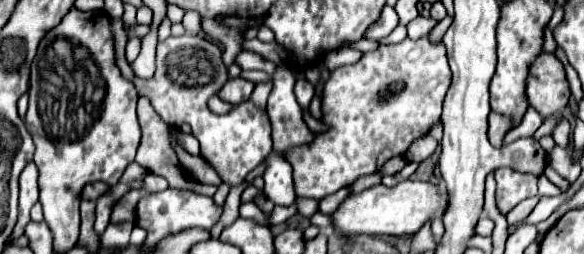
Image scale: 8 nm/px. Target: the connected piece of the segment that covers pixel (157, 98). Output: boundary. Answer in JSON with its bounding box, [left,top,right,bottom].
[130,34,270,186]

